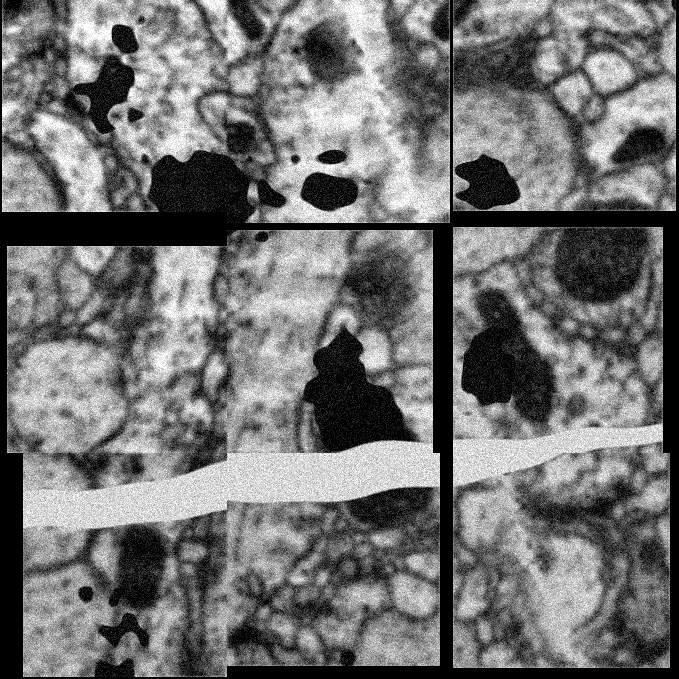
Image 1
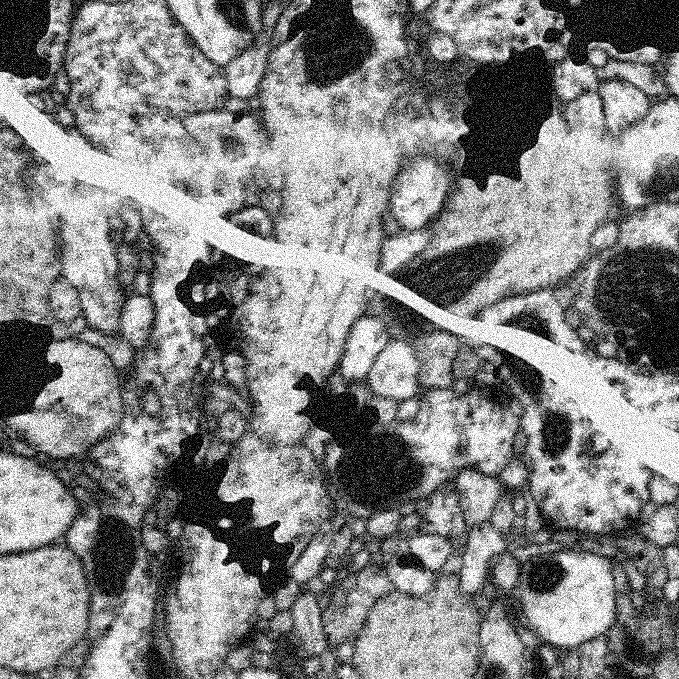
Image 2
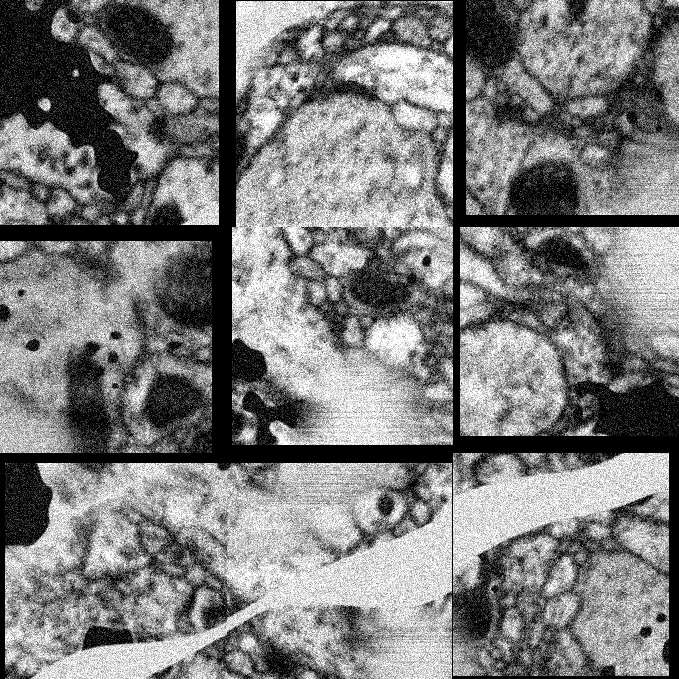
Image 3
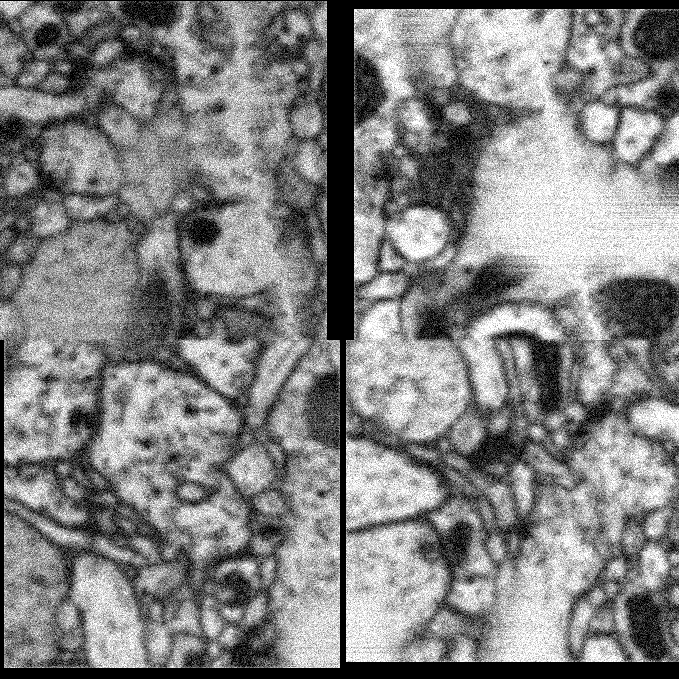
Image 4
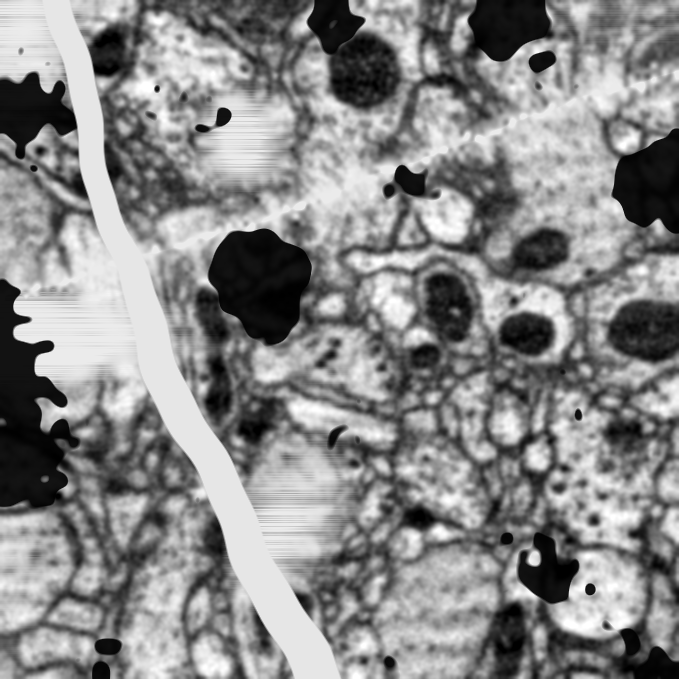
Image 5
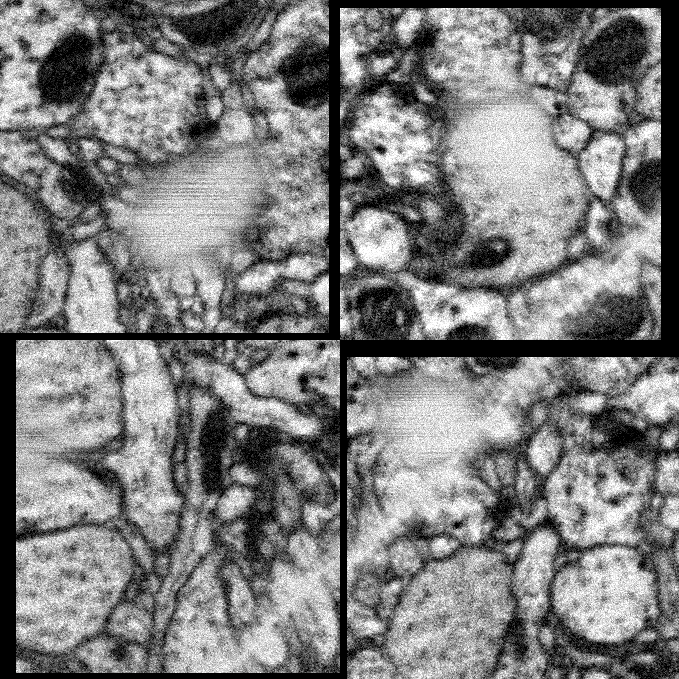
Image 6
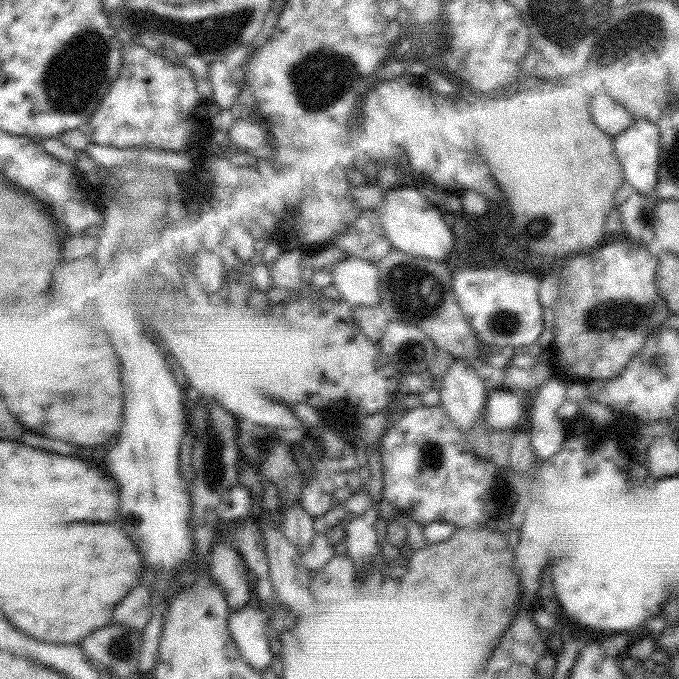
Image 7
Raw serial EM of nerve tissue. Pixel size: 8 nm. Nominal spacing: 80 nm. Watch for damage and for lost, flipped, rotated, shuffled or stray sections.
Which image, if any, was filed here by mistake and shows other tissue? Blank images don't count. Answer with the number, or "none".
none

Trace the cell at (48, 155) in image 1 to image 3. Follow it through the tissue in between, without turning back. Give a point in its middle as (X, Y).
(396, 72)

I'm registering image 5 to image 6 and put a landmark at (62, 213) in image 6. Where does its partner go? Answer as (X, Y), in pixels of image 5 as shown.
(72, 198)

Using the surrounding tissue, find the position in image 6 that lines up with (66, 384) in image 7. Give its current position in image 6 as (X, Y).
(65, 388)

